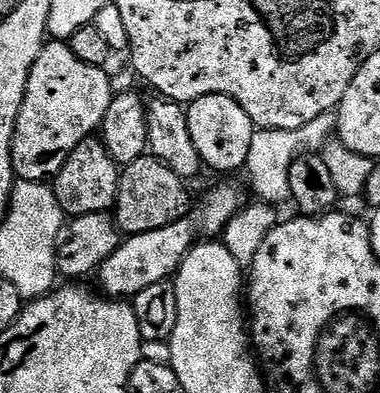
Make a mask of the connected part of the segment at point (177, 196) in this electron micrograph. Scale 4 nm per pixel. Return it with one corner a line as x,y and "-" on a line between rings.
153,155
136,159
121,170
118,178
118,194
112,210
113,220
123,234
133,235
168,227
187,216
192,200
186,194
187,182
174,174

